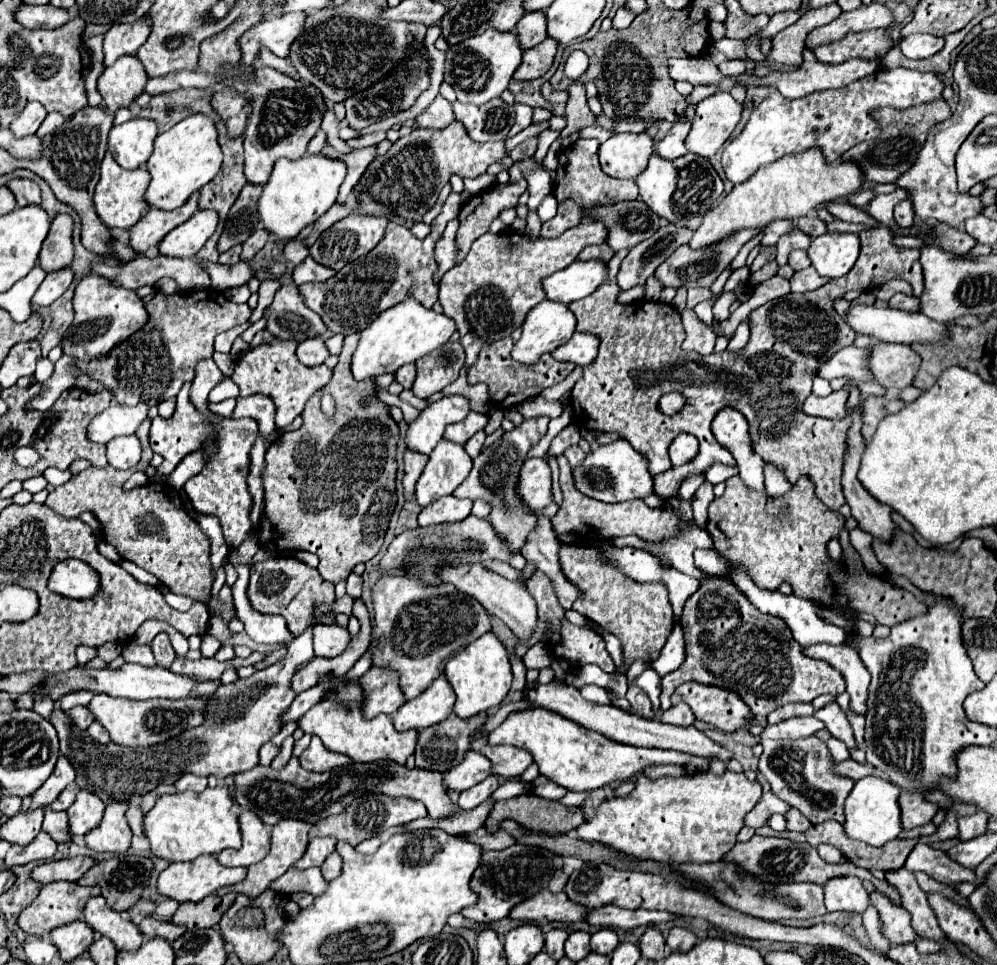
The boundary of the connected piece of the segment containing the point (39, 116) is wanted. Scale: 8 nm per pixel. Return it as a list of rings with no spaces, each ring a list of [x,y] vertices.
[[[28,102],[26,108],[20,112],[20,116],[16,120],[12,120],[10,130],[14,132],[16,138],[24,138],[30,136],[38,130],[38,126],[42,124],[42,120],[46,118],[46,110],[40,102]]]

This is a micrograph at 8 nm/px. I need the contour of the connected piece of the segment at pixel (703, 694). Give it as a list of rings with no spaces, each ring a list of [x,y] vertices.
[[[686,682],[672,694],[672,706],[678,702],[686,702],[696,720],[708,722],[722,732],[734,732],[748,724],[748,706],[734,692],[722,688]]]

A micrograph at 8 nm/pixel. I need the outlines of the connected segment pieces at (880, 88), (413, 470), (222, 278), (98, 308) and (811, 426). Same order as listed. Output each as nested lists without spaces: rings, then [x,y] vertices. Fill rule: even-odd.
[[[894,68],[878,70],[840,90],[814,92],[798,100],[788,100],[776,90],[752,110],[744,130],[726,146],[722,154],[726,178],[732,184],[740,184],[748,180],[760,166],[780,160],[788,154],[806,152],[808,148],[820,148],[828,164],[834,164],[846,150],[850,150],[858,142],[870,140],[880,134],[878,122],[868,114],[870,110],[886,106],[910,108],[932,102],[942,96],[942,88],[944,84],[932,72]]]
[[[404,452],[404,478],[402,478],[402,486],[404,486],[404,498],[412,500],[414,496],[414,486],[416,480],[420,478],[420,472],[424,470],[424,464],[428,456],[424,454],[416,454],[416,452]]]
[[[238,262],[234,266],[222,266],[222,264],[204,264],[202,266],[210,278],[212,278],[212,288],[214,290],[230,290],[238,288],[250,282],[250,278],[256,276],[256,270],[248,262]]]
[[[88,274],[84,276],[74,290],[74,320],[68,334],[62,338],[64,354],[72,354],[78,360],[94,360],[104,358],[120,340],[126,340],[130,334],[140,330],[146,324],[148,314],[144,310],[142,300],[134,290],[126,290],[122,286],[114,286],[102,276]]]
[[[888,228],[878,230],[866,230],[860,232],[860,260],[856,260],[852,272],[848,276],[842,276],[840,280],[830,280],[822,288],[816,288],[812,292],[804,294],[788,294],[784,298],[766,302],[764,306],[756,308],[750,314],[750,340],[744,350],[738,352],[722,352],[722,354],[694,354],[684,352],[680,346],[684,342],[684,328],[680,322],[680,314],[674,306],[662,304],[662,302],[648,302],[638,300],[632,304],[620,304],[616,284],[608,278],[604,284],[600,284],[590,296],[572,302],[568,308],[576,316],[576,328],[580,332],[590,332],[600,338],[600,352],[598,360],[594,360],[588,368],[584,368],[582,380],[576,384],[576,392],[572,392],[572,406],[574,406],[574,420],[588,430],[596,432],[620,432],[640,454],[646,456],[648,468],[654,478],[654,492],[668,500],[682,480],[686,476],[704,474],[714,462],[722,462],[728,466],[734,466],[734,458],[728,450],[724,450],[712,430],[710,422],[722,408],[734,408],[740,410],[748,424],[752,434],[752,448],[756,454],[760,454],[766,462],[772,462],[780,466],[789,482],[796,484],[801,476],[808,476],[814,483],[816,496],[831,510],[838,510],[846,504],[842,492],[842,471],[844,466],[844,454],[848,446],[848,428],[852,426],[852,418],[842,420],[824,420],[824,418],[812,418],[806,416],[802,410],[804,398],[812,392],[812,378],[816,376],[816,370],[822,362],[826,362],[836,350],[850,346],[856,338],[856,332],[834,312],[832,300],[844,296],[848,290],[870,290],[872,286],[878,288],[886,284],[892,278],[902,278],[912,284],[914,296],[920,298],[924,292],[924,280],[922,280],[922,266],[920,266],[920,250],[908,250],[908,248],[896,248],[892,244],[892,232]],[[666,392],[682,392],[686,396],[684,408],[676,416],[664,416],[658,412],[658,400]],[[688,432],[698,438],[700,450],[694,460],[668,470],[668,446],[670,442],[682,434]]]

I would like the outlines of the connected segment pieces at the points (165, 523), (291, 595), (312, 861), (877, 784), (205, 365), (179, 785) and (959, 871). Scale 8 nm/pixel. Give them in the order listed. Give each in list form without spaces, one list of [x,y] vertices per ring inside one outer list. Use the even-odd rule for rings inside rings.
[[[144,424],[136,430],[136,436],[140,438],[142,446],[142,454],[139,463],[128,470],[116,470],[111,466],[106,468],[88,468],[76,476],[72,476],[66,484],[58,486],[54,492],[50,492],[46,506],[54,508],[58,514],[66,518],[77,518],[80,512],[92,512],[100,526],[102,526],[102,536],[108,544],[112,544],[120,556],[124,560],[134,562],[136,566],[144,568],[146,572],[154,574],[164,586],[170,588],[170,592],[178,594],[178,596],[188,596],[192,600],[210,600],[210,592],[212,592],[212,582],[214,582],[214,570],[212,570],[212,562],[210,562],[210,540],[208,536],[200,530],[198,522],[194,518],[188,516],[188,512],[182,506],[182,500],[178,496],[178,492],[168,486],[168,484],[146,484],[140,488],[134,488],[130,492],[122,490],[124,484],[130,476],[137,471],[144,471],[150,464],[154,452],[148,444],[148,430],[150,424]]]
[[[268,558],[250,568],[250,584],[248,598],[254,610],[260,614],[280,614],[286,618],[288,630],[294,636],[300,636],[308,624],[312,622],[314,604],[332,604],[334,602],[334,586],[326,582],[316,568],[310,568],[294,558]]]
[[[310,838],[308,848],[304,852],[304,856],[294,864],[294,868],[310,868],[310,866],[320,866],[328,854],[332,854],[336,848],[336,840],[334,838]]]
[[[866,776],[862,780],[858,780],[852,788],[852,792],[848,794],[848,800],[844,802],[844,832],[848,838],[852,840],[860,840],[866,842],[870,846],[884,846],[886,842],[894,840],[900,832],[900,808],[898,808],[898,794],[900,788],[890,784],[888,780],[880,778],[880,776]]]
[[[212,358],[208,360],[200,360],[200,364],[196,364],[196,376],[192,380],[192,388],[190,388],[190,400],[194,402],[194,406],[200,412],[210,412],[206,402],[208,402],[208,392],[222,380],[222,372],[218,370],[218,366],[214,364]]]
[[[186,774],[186,776],[182,776],[174,786],[176,786],[178,792],[186,792],[186,790],[204,792],[204,788],[206,788],[206,778],[200,778],[200,776],[194,776],[194,774]]]
[[[918,842],[912,848],[910,856],[906,858],[904,868],[908,868],[910,872],[924,872],[942,884],[958,884],[958,882],[976,880],[974,870],[968,870],[968,868],[956,864],[954,860],[948,860],[946,852],[934,850],[922,842]]]

